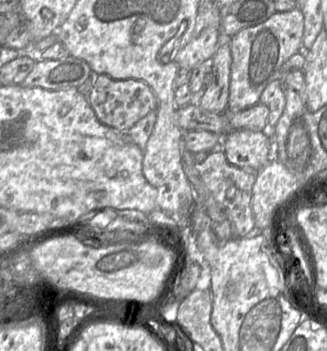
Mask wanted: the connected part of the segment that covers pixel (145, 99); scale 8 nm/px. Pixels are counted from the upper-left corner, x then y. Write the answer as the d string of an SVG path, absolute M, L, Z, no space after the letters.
M105 74L96 75L87 98L101 123L122 132L127 132L140 119L157 109L156 97L145 82L135 79L115 80Z

